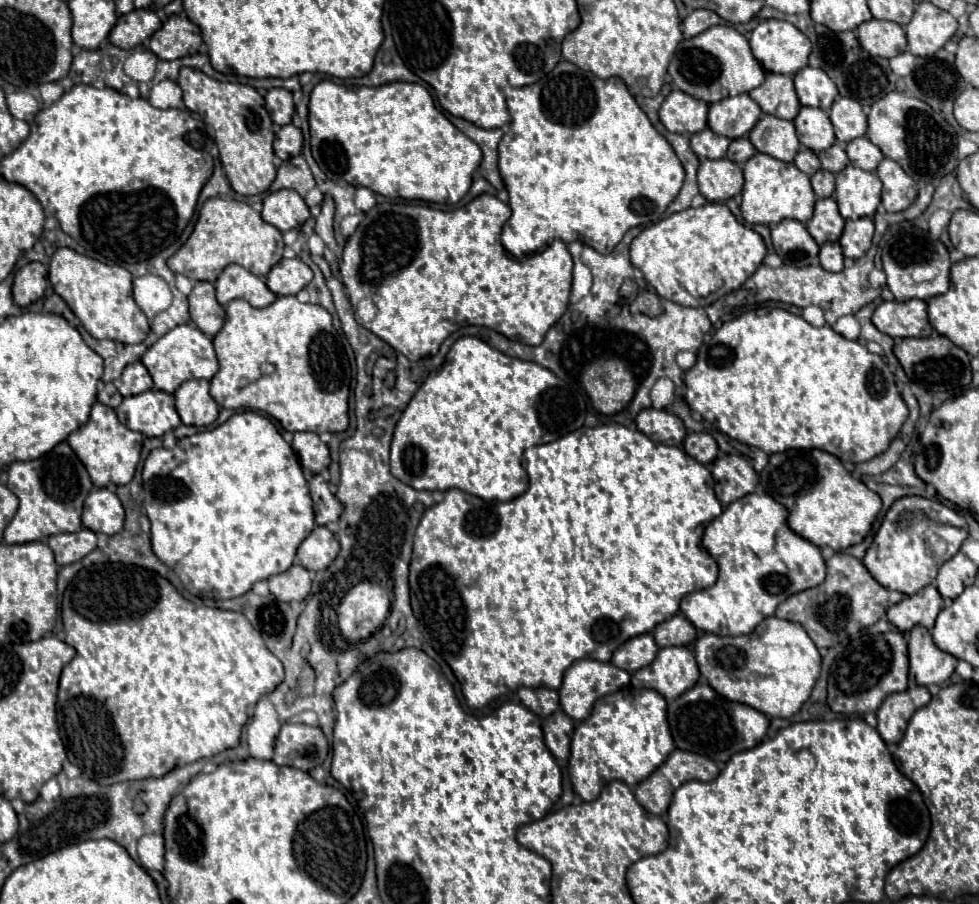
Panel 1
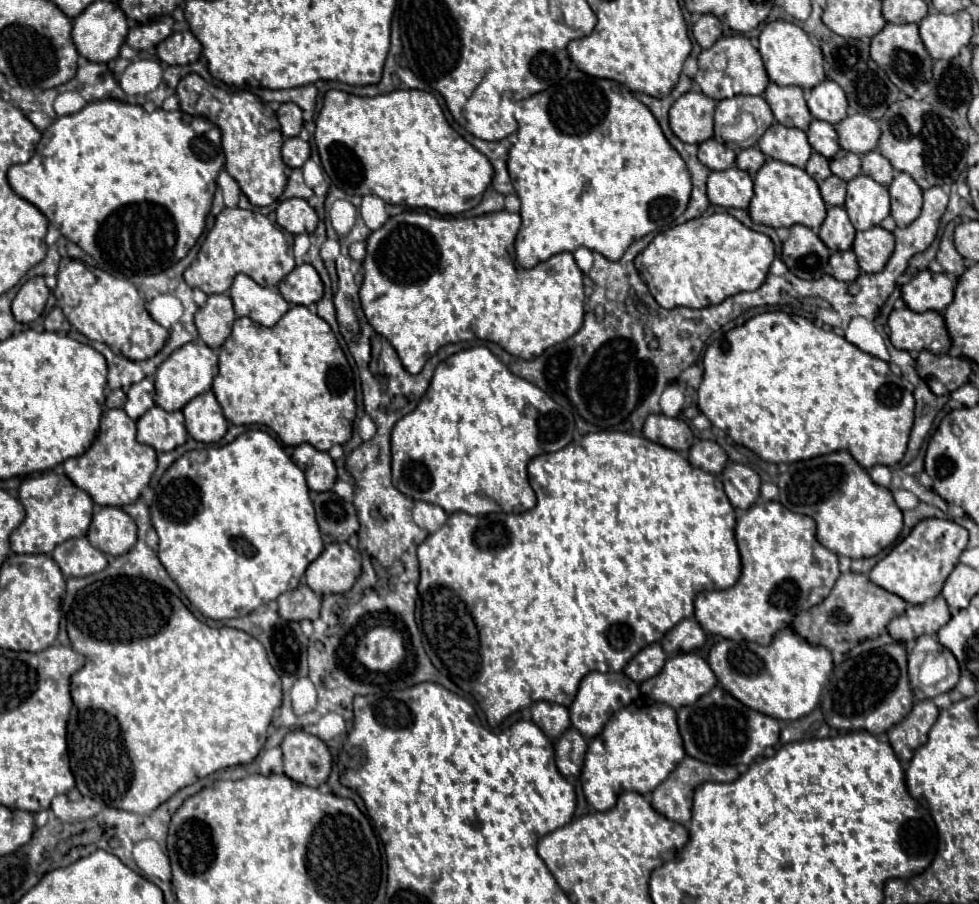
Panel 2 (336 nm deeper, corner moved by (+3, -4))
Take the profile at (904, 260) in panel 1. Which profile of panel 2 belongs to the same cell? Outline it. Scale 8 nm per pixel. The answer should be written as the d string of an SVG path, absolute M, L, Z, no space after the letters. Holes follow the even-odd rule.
M922 270L902 286L902 298L914 312L942 312L954 298L954 282L946 274Z

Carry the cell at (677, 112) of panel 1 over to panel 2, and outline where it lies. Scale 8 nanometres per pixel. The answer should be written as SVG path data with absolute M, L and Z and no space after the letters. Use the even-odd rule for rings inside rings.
M690 90L682 94L670 108L670 126L674 134L686 144L702 144L714 134L716 102L704 96L700 90Z

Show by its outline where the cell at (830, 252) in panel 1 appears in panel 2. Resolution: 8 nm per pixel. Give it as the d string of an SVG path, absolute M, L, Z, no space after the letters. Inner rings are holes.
M852 250L846 252L834 252L830 256L830 266L834 270L834 278L842 282L854 282L860 276L860 266L856 260L856 254Z

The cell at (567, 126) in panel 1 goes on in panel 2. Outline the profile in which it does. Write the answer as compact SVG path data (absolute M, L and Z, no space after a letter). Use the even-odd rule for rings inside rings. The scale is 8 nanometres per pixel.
M572 66L568 76L560 84L556 84L556 86L544 90L544 92L538 92L534 96L526 98L526 100L516 102L514 116L518 120L518 142L510 148L508 172L510 172L510 178L512 178L514 190L520 198L520 202L522 202L522 208L520 208L522 226L520 226L520 232L518 232L516 242L514 242L516 260L518 260L520 266L534 268L534 266L538 266L540 262L546 262L550 256L554 256L558 252L574 252L580 246L584 246L592 252L600 252L608 260L620 260L622 254L626 252L626 248L634 240L640 240L642 236L646 236L650 232L670 228L676 222L676 218L680 218L684 214L684 210L688 206L688 200L690 200L690 192L692 192L690 172L688 172L682 156L676 152L676 148L662 134L660 124L654 118L654 114L640 100L636 100L628 90L624 90L622 84L618 84L614 80L588 76L588 74L580 72L576 66Z

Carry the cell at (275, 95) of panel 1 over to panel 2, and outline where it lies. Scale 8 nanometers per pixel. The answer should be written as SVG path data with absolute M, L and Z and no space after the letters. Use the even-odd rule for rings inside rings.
M292 102L282 104L282 106L278 108L278 122L280 122L282 134L284 134L286 138L298 136L300 130L302 130L302 124L304 124L304 122L302 122L302 110L300 110L296 104L292 104Z

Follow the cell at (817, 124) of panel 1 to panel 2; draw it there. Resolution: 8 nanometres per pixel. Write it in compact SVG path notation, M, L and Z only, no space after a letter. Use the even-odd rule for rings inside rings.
M812 120L808 128L808 142L814 148L814 152L832 158L838 152L838 134L832 124L822 122L822 120Z

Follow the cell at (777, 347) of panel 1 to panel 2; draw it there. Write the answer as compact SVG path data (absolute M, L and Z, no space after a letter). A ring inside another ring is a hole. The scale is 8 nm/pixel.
M780 310L750 318L706 348L698 408L734 442L774 464L848 450L866 470L876 464L894 466L904 458L914 424L914 396L900 386L884 360L862 352L834 330L822 330L808 318Z

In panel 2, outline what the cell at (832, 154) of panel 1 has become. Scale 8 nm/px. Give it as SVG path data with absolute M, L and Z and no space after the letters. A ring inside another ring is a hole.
M840 150L834 158L830 158L830 170L832 170L832 174L836 174L838 178L848 182L848 180L852 180L854 176L860 174L862 160L860 160L858 154Z

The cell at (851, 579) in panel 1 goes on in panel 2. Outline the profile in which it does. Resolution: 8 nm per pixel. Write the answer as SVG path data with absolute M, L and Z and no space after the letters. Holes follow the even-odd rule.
M848 572L838 578L830 596L822 604L814 606L812 610L800 612L794 618L792 628L802 638L806 638L810 644L826 646L832 652L848 652L862 640L878 638L886 630L888 622L894 616L900 616L904 612L904 608L906 608L906 602L900 596L890 594L884 588L876 586L864 574Z

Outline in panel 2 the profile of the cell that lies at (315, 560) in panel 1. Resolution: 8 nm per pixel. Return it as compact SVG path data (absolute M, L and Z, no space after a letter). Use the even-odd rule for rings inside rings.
M348 542L328 544L324 552L308 566L306 584L318 594L344 594L354 586L362 572L362 556Z

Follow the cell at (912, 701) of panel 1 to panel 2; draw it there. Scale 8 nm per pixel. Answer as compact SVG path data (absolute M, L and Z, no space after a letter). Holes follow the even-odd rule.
M932 700L916 702L912 712L888 730L888 740L904 766L908 766L908 762L912 760L914 750L926 744L928 732L932 724L938 720L938 712L940 710Z

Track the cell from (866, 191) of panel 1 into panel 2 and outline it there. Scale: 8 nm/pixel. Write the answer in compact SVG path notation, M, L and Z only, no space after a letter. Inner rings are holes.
M858 174L848 182L846 212L856 230L868 230L878 226L890 216L890 196L888 188L872 180L870 176Z

